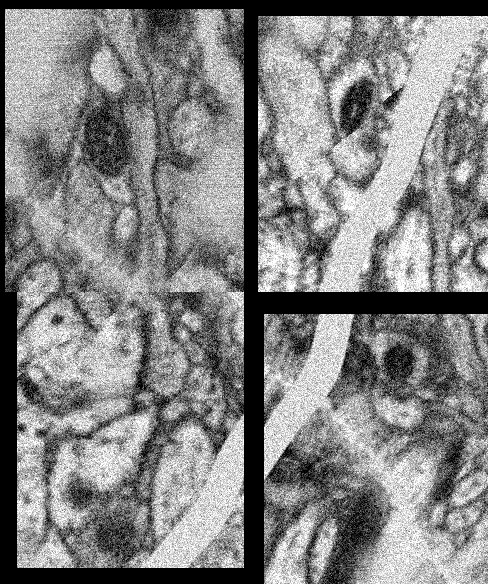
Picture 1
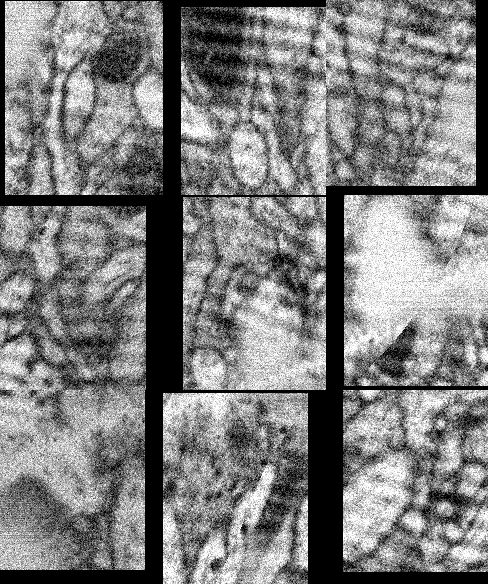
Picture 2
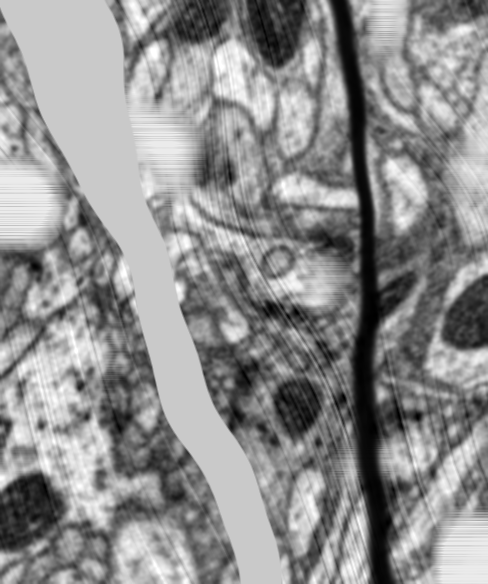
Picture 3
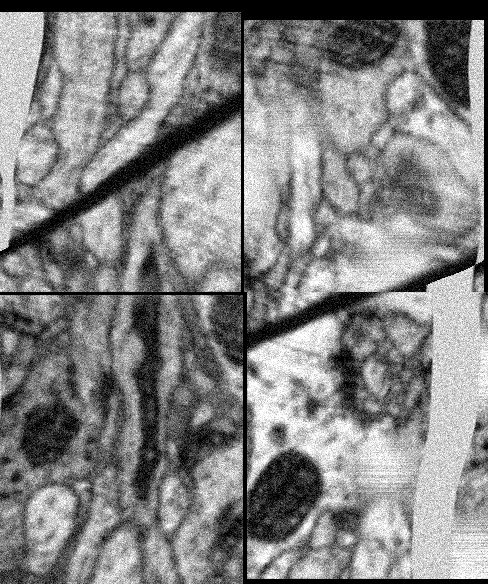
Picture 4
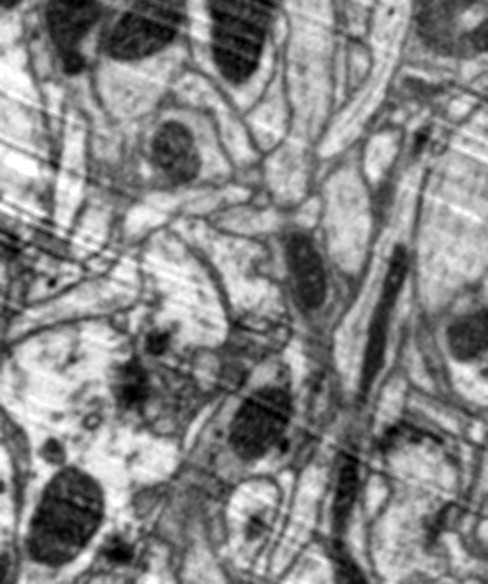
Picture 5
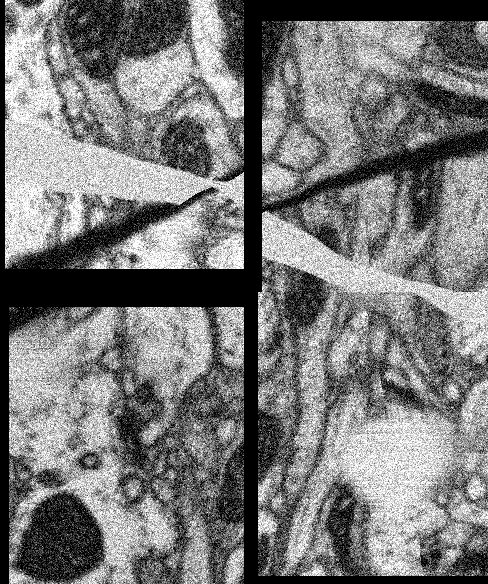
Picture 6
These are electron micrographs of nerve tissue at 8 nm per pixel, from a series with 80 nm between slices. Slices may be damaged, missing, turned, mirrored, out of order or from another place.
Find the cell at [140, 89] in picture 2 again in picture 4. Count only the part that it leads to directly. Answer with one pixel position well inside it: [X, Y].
[413, 107]

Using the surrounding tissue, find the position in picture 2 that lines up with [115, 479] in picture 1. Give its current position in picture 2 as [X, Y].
[64, 502]

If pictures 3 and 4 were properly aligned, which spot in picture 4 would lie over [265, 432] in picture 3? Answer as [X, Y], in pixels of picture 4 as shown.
[486, 419]

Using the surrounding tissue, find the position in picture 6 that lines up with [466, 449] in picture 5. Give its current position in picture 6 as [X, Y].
[445, 410]

